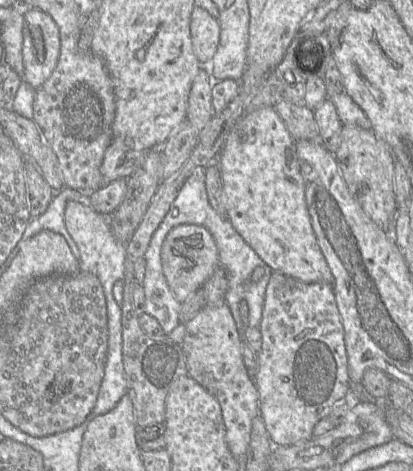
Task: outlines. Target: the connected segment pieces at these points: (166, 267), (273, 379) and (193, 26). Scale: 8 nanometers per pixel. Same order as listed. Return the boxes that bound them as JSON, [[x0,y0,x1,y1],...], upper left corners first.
[[160,224,219,303],[253,271,350,446],[190,5,220,66]]

